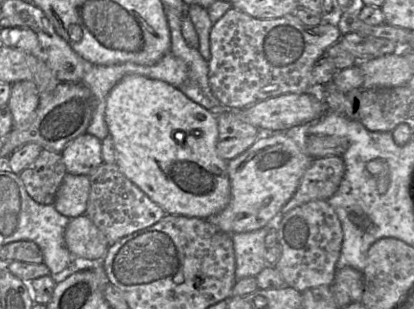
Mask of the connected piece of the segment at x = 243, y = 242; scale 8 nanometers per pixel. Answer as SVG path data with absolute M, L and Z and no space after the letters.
M263 227L255 231L231 235L237 280L256 277L265 267L274 266L266 260L267 247L265 239L269 231L269 227Z

